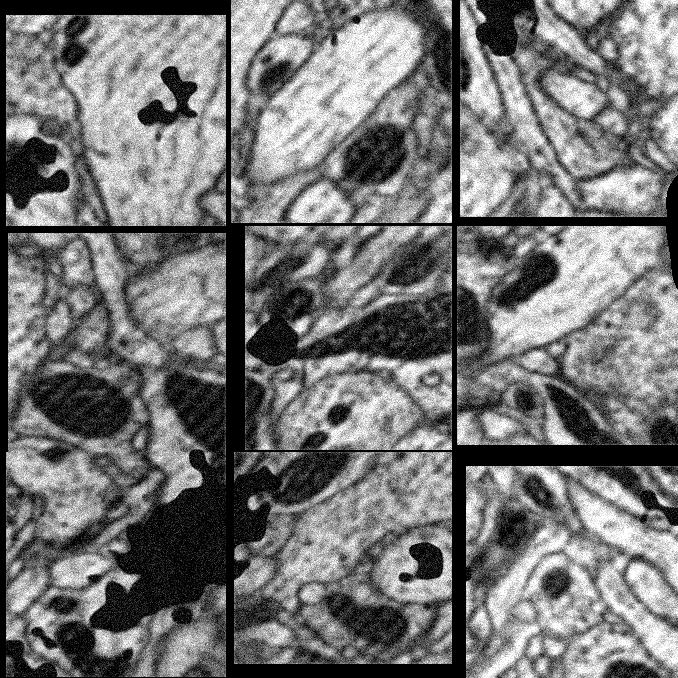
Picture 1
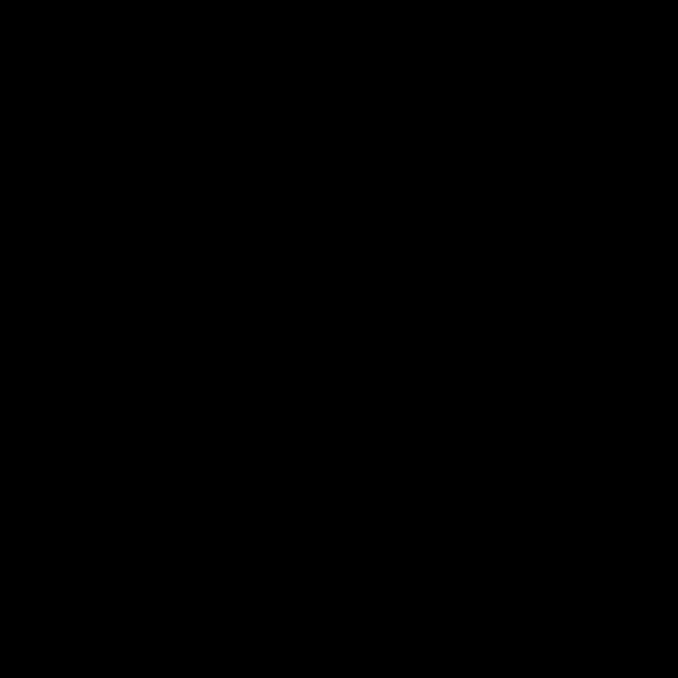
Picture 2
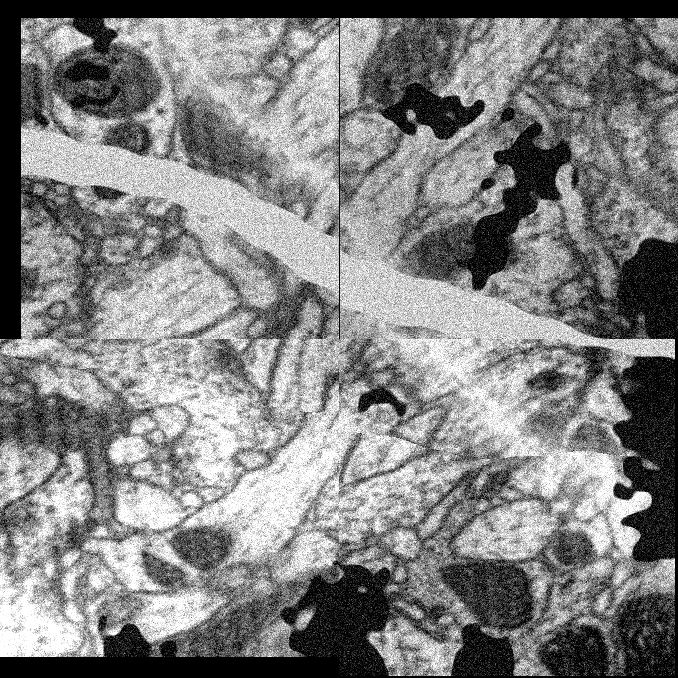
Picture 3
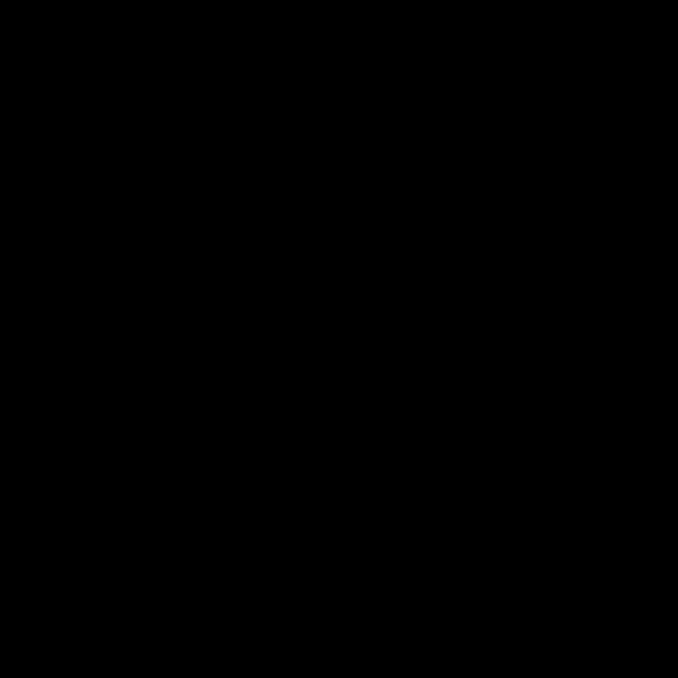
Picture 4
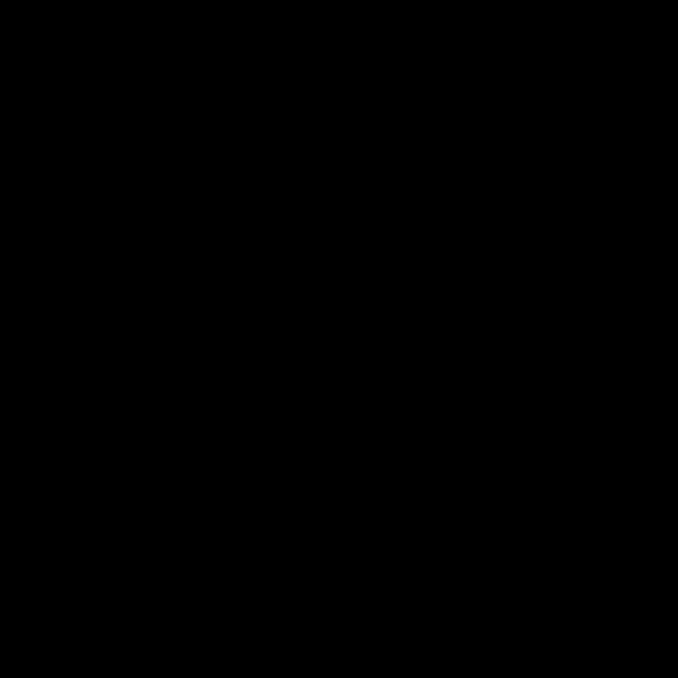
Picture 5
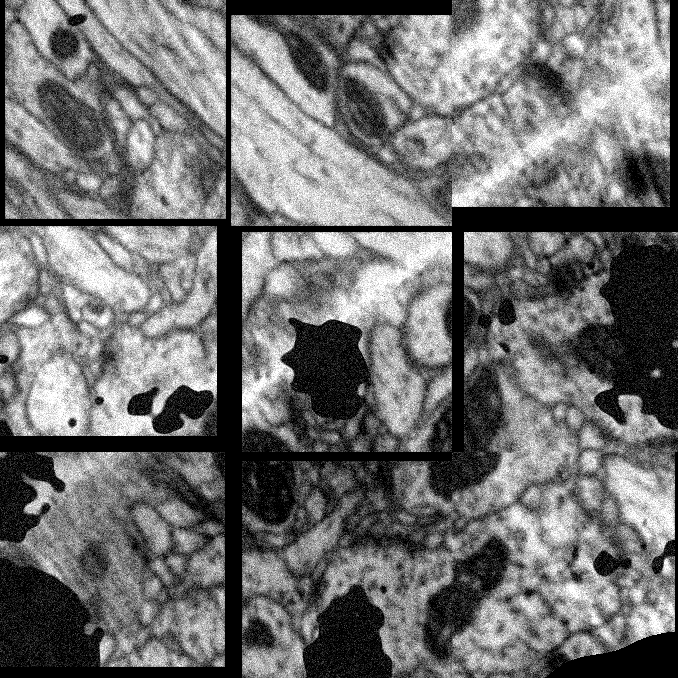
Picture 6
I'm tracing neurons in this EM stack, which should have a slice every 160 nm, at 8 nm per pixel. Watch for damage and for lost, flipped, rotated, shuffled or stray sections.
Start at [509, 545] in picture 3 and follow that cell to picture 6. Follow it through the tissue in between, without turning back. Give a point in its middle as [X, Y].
[57, 403]

